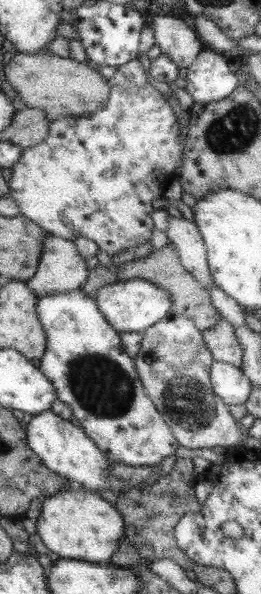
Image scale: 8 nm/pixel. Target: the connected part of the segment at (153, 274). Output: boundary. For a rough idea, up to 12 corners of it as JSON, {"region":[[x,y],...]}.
{"region":[[165,245],[120,263],[110,256],[119,281],[146,279],[171,294],[171,314],[199,330],[220,315],[206,288]]}

